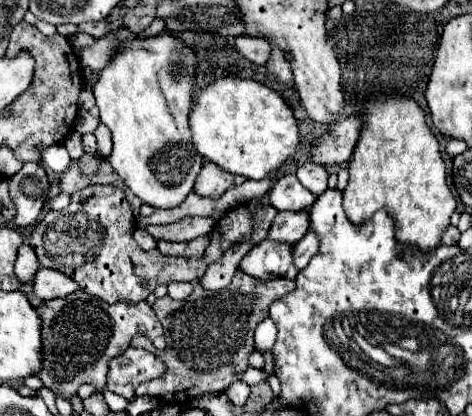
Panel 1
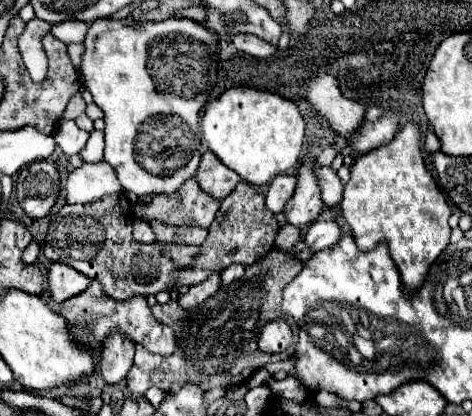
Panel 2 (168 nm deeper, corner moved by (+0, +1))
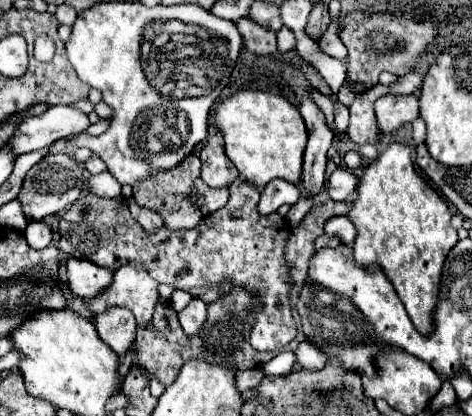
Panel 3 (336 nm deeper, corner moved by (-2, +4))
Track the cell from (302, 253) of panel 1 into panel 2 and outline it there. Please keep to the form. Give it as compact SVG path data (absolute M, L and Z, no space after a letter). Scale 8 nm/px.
M331 220L331 222L313 222L307 236L305 236L305 244L311 250L319 252L323 248L335 246L341 240L341 234L343 234L343 230L335 220Z

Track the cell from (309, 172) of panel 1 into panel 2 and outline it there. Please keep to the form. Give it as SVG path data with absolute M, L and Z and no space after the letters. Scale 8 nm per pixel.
M323 166L323 168L317 168L317 178L319 178L319 186L321 186L321 194L323 194L323 202L327 206L337 206L341 196L343 196L343 184L337 176L335 170Z

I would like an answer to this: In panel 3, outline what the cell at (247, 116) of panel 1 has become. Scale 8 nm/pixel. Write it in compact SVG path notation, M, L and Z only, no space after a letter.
M237 91L215 107L215 127L225 139L225 155L255 187L265 187L275 177L299 183L307 131L301 113L287 99L267 91Z

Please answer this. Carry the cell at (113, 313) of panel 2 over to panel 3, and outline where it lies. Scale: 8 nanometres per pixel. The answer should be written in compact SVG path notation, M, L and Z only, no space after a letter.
M123 265L115 271L113 283L85 305L91 315L105 313L107 307L131 307L137 325L149 327L153 319L153 307L159 299L157 287L159 285L145 269L137 269L137 265Z

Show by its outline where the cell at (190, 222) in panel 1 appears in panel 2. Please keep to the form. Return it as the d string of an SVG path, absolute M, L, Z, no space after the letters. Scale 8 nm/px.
M191 178L187 180L177 192L171 196L155 196L147 208L133 206L133 212L137 218L149 220L149 218L159 218L167 224L173 226L183 226L183 224L197 224L201 228L209 228L213 222L215 214L219 210L219 202L205 194L197 180Z

